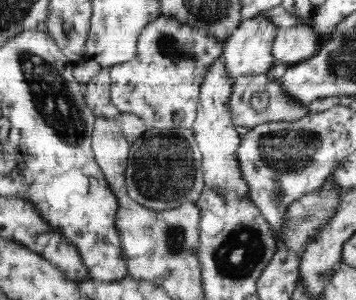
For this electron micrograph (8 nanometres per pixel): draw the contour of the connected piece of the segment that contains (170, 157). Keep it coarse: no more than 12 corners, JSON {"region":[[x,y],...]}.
{"region":[[182,127],[130,144],[126,187],[151,210],[196,203],[205,180]]}

